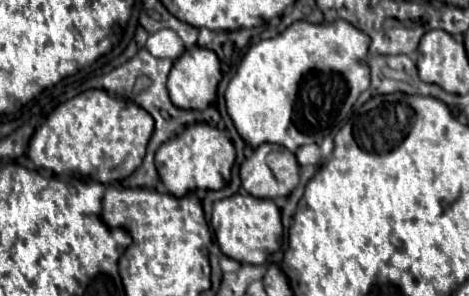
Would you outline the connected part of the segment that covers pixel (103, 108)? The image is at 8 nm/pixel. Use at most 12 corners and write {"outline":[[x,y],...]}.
{"outline":[[89,89],[35,131],[37,167],[113,183],[143,161],[153,117]]}

